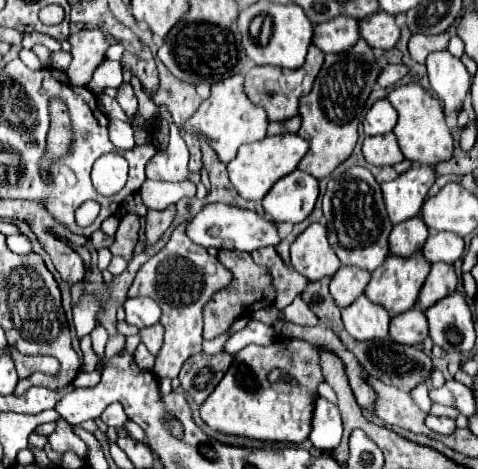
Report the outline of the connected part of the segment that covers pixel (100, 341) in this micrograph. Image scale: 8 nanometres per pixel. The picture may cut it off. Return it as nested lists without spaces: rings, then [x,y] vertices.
[[[96,325],[96,329],[90,333],[90,337],[92,337],[92,347],[98,353],[98,359],[102,359],[104,347],[106,347],[106,341],[108,341],[108,333],[106,333],[104,325]]]

